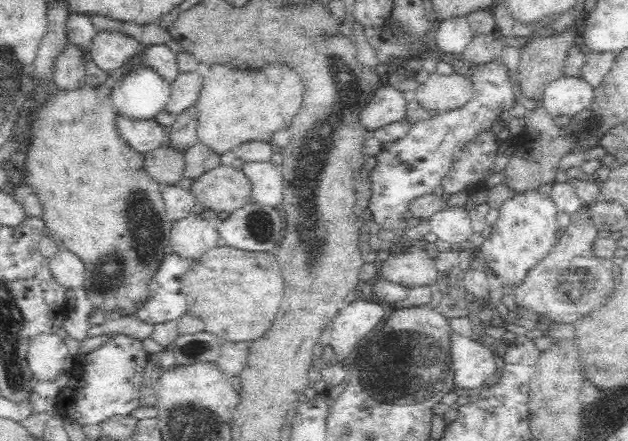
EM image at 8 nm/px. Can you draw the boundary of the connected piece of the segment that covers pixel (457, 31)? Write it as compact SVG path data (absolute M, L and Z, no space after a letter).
M453 17L439 23L435 32L437 54L459 54L473 40L474 32L466 17Z

